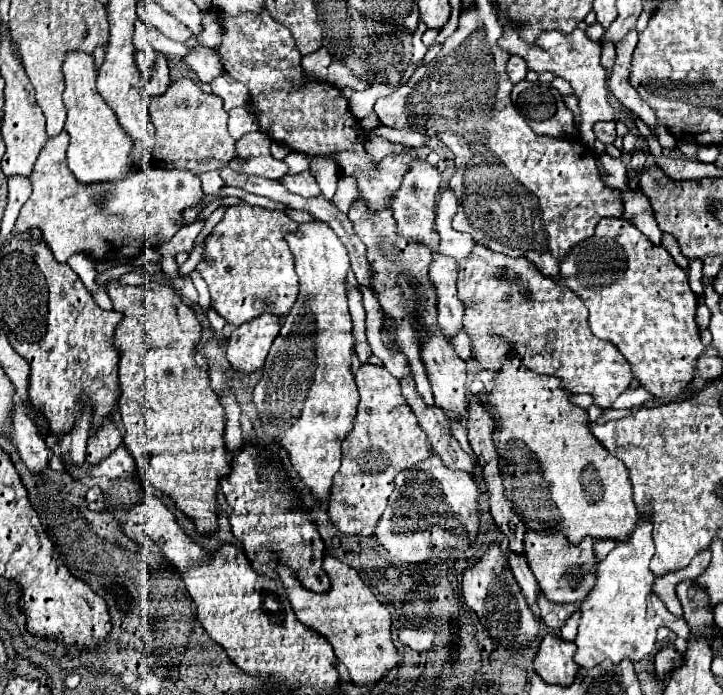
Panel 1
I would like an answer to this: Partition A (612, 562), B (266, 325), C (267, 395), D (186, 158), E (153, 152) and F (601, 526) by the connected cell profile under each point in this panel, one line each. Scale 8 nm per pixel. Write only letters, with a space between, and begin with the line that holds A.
A
B
C
D E
F

